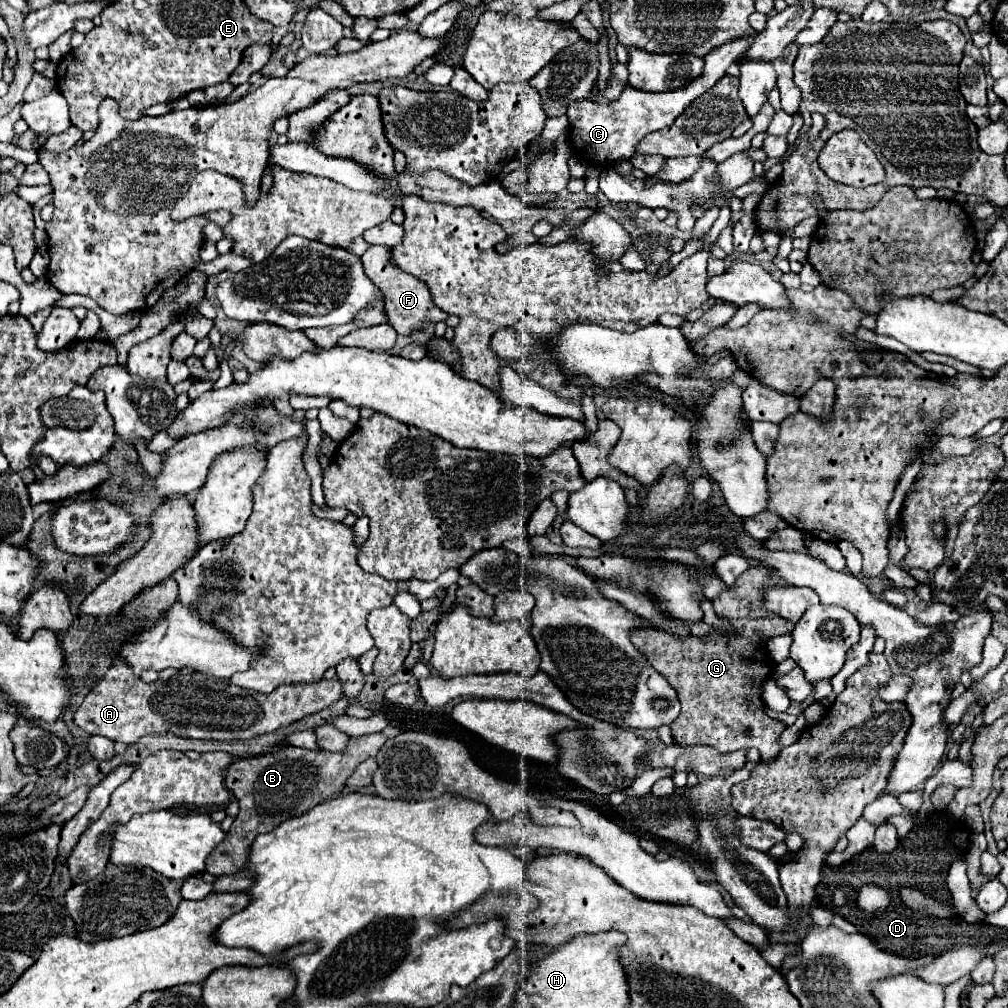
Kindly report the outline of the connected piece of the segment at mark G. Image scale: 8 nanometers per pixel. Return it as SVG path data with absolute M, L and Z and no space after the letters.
M755 563L737 577L733 587L725 587L713 599L719 619L733 627L731 635L719 627L711 627L713 631L705 637L677 637L675 633L653 627L631 631L631 641L639 653L669 679L679 695L681 715L671 725L671 735L677 745L707 745L719 753L755 747L763 761L781 751L777 739L785 725L765 713L761 697L763 683L773 675L773 661L769 661L765 641L791 633L793 623L765 609L765 591L773 587L771 571L773 569L767 563Z

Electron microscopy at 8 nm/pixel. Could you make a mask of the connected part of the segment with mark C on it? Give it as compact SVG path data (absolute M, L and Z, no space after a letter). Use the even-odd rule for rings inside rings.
M747 35L747 37L739 37L733 39L729 43L725 43L723 47L717 47L713 51L709 51L703 61L703 73L693 79L689 85L679 87L675 91L663 91L663 93L647 93L647 91L639 91L631 85L627 85L623 89L623 93L619 95L619 99L615 101L591 101L591 99L577 99L569 105L567 109L567 117L571 123L571 131L575 129L575 137L571 137L575 155L583 161L593 161L593 163L605 163L605 161L617 161L617 159L629 159L633 155L633 149L637 147L637 143L653 131L665 129L669 127L679 113L699 95L703 95L709 87L713 87L719 77L725 75L727 67L735 61L741 59L743 51L747 51L753 41L755 35Z

